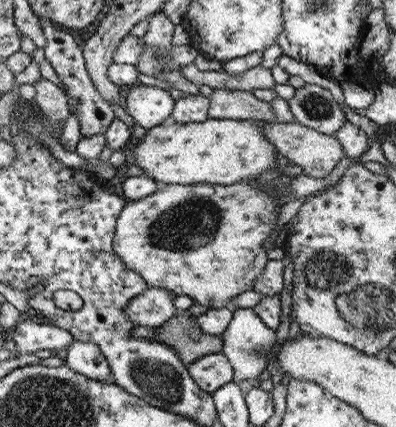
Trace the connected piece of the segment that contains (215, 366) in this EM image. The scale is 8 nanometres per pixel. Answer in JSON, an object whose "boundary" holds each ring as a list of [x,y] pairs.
{"boundary":[[[220,351],[200,356],[187,365],[190,376],[202,390],[214,393],[222,385],[232,382],[234,369],[229,359]]]}

